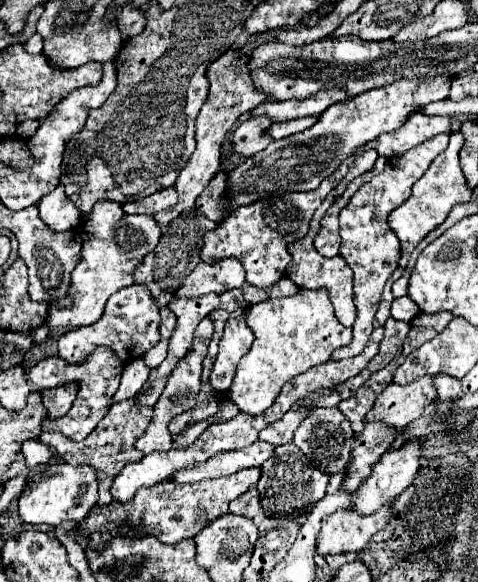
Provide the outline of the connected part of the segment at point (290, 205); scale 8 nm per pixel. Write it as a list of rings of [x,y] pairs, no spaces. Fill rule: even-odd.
[[[319,187],[317,191],[309,193],[283,193],[273,195],[267,199],[259,199],[251,205],[239,207],[233,211],[217,229],[207,233],[205,245],[201,249],[201,261],[215,263],[227,257],[235,257],[241,261],[247,281],[255,287],[271,287],[283,275],[291,262],[291,255],[287,252],[287,245],[299,241],[309,231],[309,221],[315,209],[327,195],[327,187]]]

